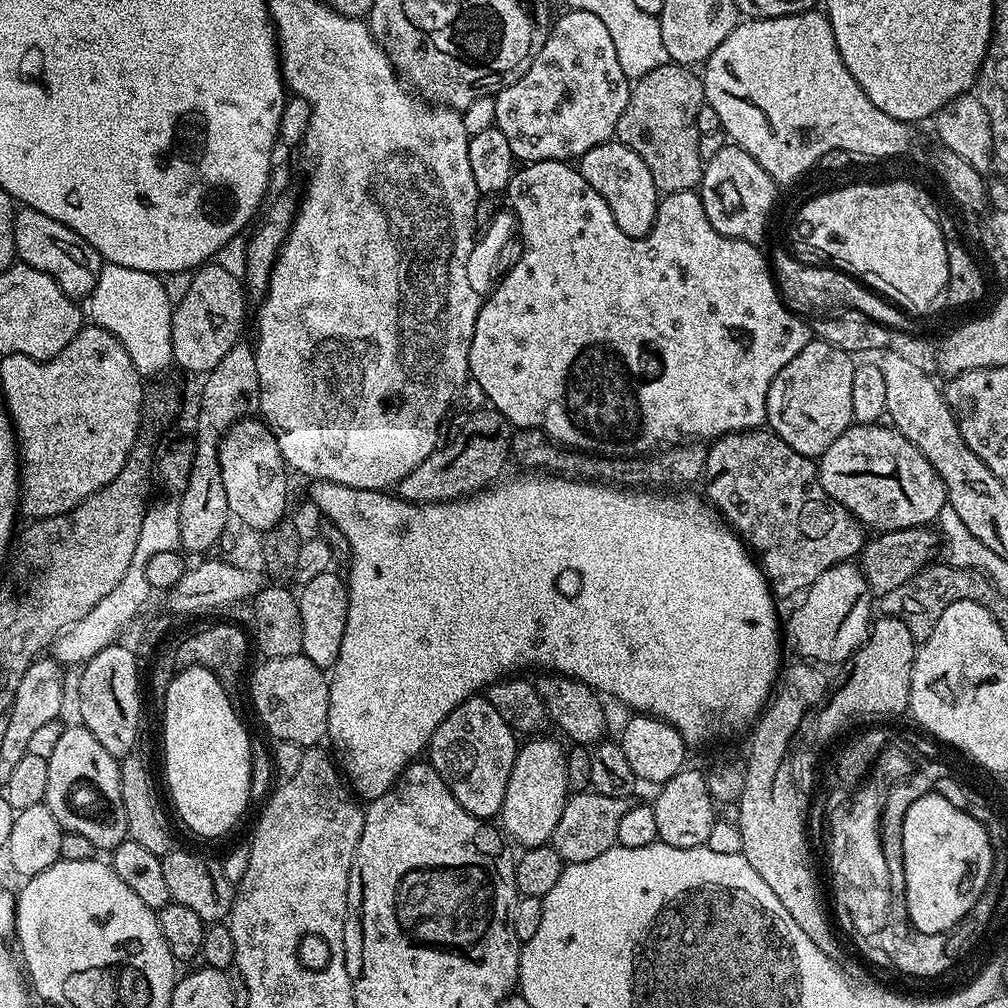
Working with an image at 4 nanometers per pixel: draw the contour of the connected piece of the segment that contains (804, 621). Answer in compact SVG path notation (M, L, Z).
M845 562L842 564L835 564L834 566L830 566L830 570L826 570L822 574L818 574L818 578L815 582L812 583L811 586L808 587L808 591L803 593L800 605L797 606L796 609L793 610L792 613L789 614L788 620L786 616L786 623L782 628L782 636L786 641L787 647L788 644L793 648L794 651L797 652L797 657L803 658L808 662L815 662L820 666L829 666L828 664L833 664L833 666L839 666L844 663L844 661L848 660L850 657L854 655L855 652L860 649L860 647L864 644L864 641L867 640L869 632L872 631L872 620L870 619L870 615L868 616L868 612L866 609L860 605L860 599L863 596L867 597L869 595L868 583L866 582L866 578L864 577L864 572L860 569L859 563L856 562Z

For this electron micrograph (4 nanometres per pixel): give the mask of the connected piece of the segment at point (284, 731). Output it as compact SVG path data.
M302 654L290 658L265 659L252 672L252 704L264 723L264 728L277 741L285 740L311 748L321 743L328 734L330 710L329 677L325 669L314 666Z

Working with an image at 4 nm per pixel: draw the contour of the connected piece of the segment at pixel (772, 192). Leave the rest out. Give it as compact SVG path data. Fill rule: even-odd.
M727 146L703 165L698 195L706 210L706 218L710 218L710 226L714 226L718 234L759 245L776 204L776 188L777 181L766 174L746 150Z

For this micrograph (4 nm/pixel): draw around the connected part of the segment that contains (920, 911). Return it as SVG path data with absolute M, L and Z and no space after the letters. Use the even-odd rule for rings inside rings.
M930 790L906 811L902 822L902 854L906 866L906 920L916 932L932 937L949 933L976 902L991 878L993 848L988 831L970 814L952 806L939 792Z

